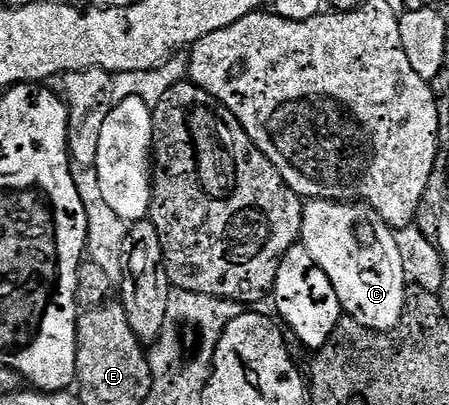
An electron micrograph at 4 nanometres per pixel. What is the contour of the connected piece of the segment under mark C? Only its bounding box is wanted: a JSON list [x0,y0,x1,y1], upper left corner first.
[300,199,406,331]

